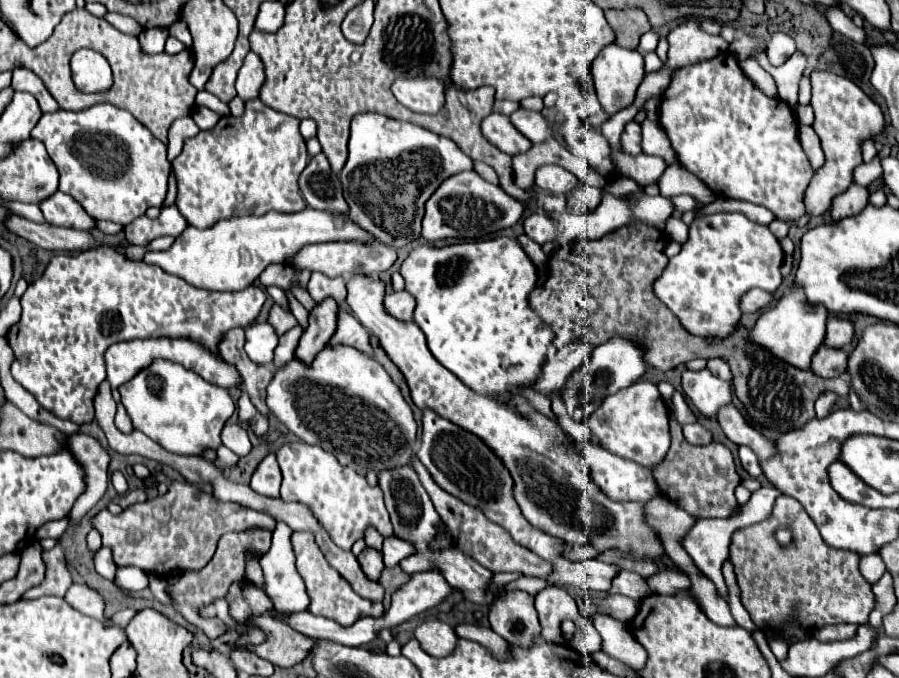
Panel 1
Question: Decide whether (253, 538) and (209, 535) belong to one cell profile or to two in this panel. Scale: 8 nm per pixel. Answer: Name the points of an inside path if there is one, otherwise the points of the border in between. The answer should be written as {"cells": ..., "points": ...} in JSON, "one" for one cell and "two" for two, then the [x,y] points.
{"cells":"two","points":[[183,572],[201,570],[203,566],[206,566],[213,559],[223,534],[248,530],[250,527],[265,527],[267,530],[273,531]]}

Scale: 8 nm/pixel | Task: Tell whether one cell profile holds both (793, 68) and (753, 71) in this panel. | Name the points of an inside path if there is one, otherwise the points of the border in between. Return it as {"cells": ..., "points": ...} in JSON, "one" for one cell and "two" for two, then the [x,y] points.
{"cells":"two","points":[[751,58],[757,60],[761,68],[764,68],[774,78],[778,88],[778,97]]}

